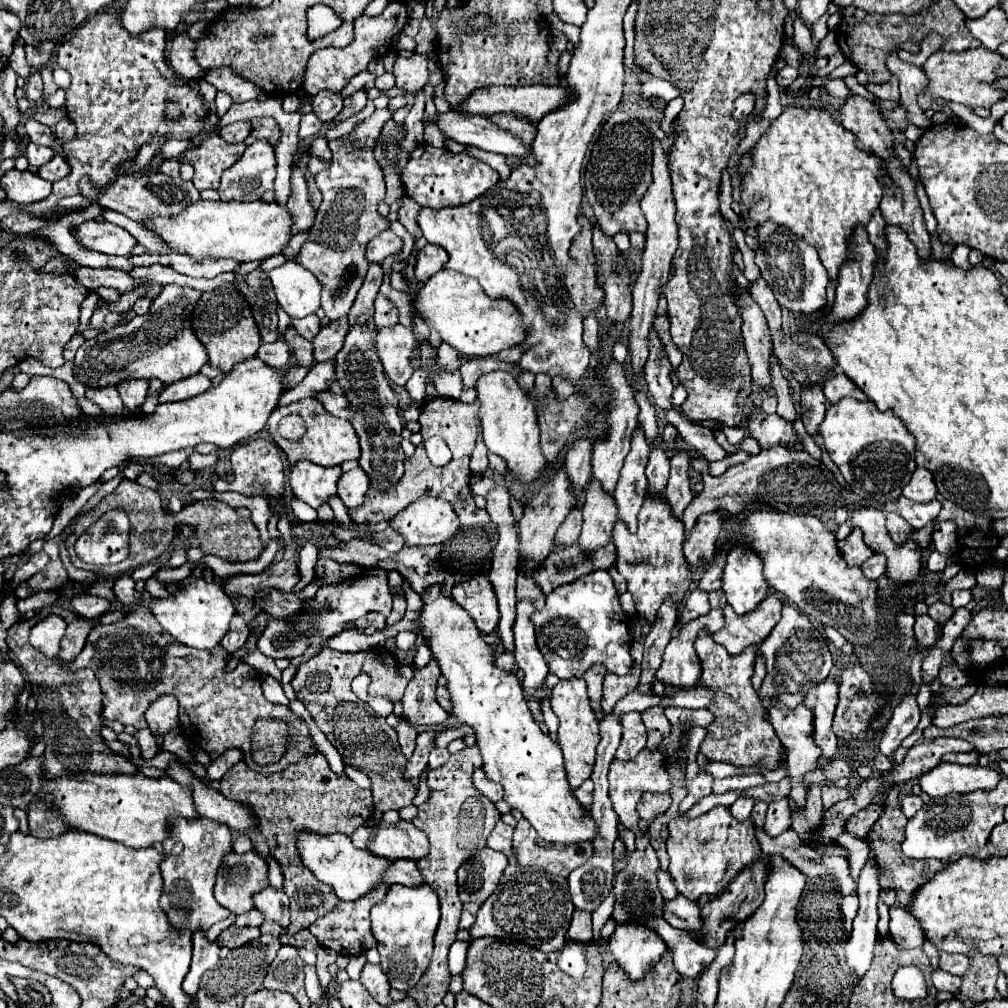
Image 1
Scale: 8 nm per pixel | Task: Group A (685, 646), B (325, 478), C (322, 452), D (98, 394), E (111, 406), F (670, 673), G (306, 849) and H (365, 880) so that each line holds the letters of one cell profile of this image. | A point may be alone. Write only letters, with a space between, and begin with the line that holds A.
A F
B
C
D E
G H

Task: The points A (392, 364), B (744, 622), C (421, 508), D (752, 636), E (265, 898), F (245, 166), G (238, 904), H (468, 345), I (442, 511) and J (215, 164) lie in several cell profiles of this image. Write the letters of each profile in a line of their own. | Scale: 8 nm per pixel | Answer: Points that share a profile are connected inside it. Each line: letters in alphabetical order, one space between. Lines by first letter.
A
B D
C I
E
F
G
H
J

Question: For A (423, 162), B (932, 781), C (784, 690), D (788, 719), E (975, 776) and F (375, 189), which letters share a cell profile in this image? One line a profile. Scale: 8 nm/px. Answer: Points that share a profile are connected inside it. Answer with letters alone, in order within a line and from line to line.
A
B E
C
D
F

